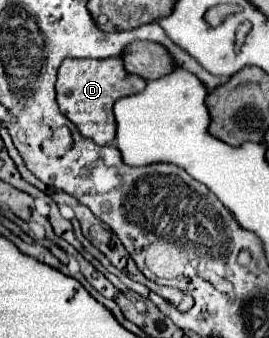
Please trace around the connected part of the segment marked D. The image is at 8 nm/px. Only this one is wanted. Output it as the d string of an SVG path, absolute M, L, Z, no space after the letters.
M118 57L110 59L64 59L58 69L58 81L56 81L56 101L82 137L88 137L96 141L98 145L110 145L114 143L116 135L116 123L112 105L116 99L124 95L134 95L146 87L146 81L142 77L124 73L124 65L120 65Z

